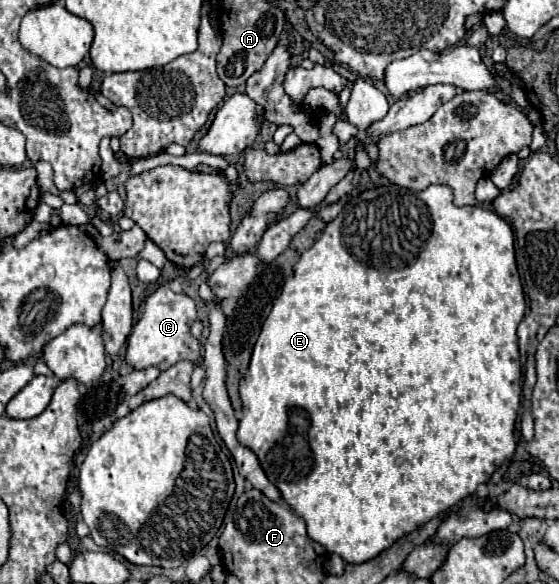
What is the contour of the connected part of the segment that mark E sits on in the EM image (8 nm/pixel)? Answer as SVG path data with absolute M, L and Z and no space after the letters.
M387 184L387 186L379 186L379 188L371 188L365 190L357 196L351 196L347 200L347 204L343 206L343 210L339 212L339 216L327 224L327 228L323 230L323 234L315 240L315 244L305 250L299 258L299 262L295 264L295 274L285 282L281 296L275 300L273 310L269 312L267 320L263 322L261 333L257 338L257 344L253 348L253 356L251 356L251 364L247 374L241 380L239 386L239 394L243 400L243 418L239 422L239 430L237 430L237 438L243 446L251 448L259 462L261 468L265 470L267 478L279 488L283 500L291 506L291 510L295 514L299 514L305 524L307 524L307 534L309 538L313 538L315 542L319 542L321 546L325 546L329 552L339 554L343 560L347 560L349 564L361 564L367 562L371 558L375 558L379 552L387 550L391 544L395 544L395 540L399 540L401 536L423 528L423 524L427 524L431 518L439 516L441 512L445 512L447 508L455 506L457 502L461 502L463 498L471 496L479 484L487 482L491 478L491 474L507 460L513 456L515 452L515 420L517 420L517 410L521 404L521 380L522 380L522 364L520 360L519 348L517 348L517 326L525 315L525 294L521 280L519 280L519 272L517 272L517 264L515 264L515 242L513 242L513 230L511 226L493 210L487 210L483 206L455 206L453 204L453 190L449 186L443 184L433 184L423 192L417 190L409 190L409 188L401 188L397 184Z

